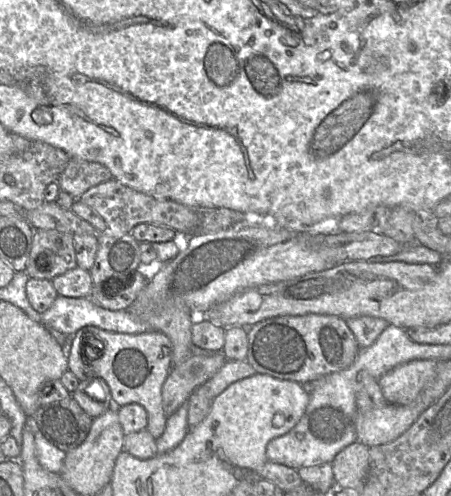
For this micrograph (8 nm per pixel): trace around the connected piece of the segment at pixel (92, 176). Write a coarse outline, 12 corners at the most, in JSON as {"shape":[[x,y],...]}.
{"shape":[[70,157],[57,182],[77,200],[112,178],[104,165]]}

